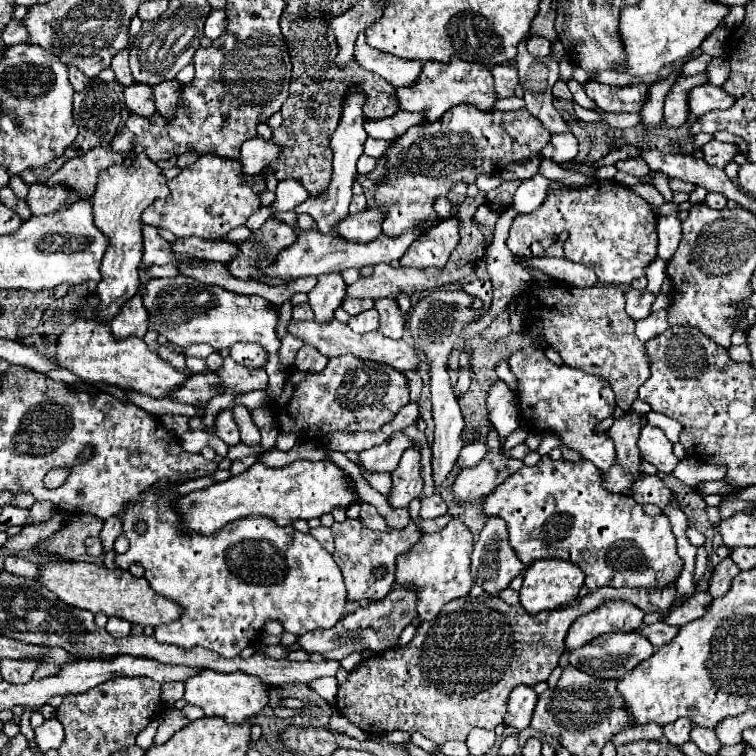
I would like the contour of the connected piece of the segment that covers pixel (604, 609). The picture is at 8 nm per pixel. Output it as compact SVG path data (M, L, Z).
M609 600L603 602L599 608L579 616L567 632L565 646L567 650L581 648L595 636L607 632L633 632L641 626L645 612L631 602L623 600Z

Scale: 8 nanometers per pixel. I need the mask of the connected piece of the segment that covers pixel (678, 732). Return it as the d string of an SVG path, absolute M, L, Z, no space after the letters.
M677 720L673 724L667 724L663 728L663 734L673 746L683 746L685 742L691 740L691 728L693 728L691 720Z

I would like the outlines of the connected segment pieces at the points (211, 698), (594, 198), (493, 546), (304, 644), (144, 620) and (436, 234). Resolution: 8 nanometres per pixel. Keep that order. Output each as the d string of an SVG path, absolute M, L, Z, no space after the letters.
M203 670L201 674L185 682L185 700L189 704L201 706L205 710L205 716L223 718L227 724L241 724L257 716L269 704L269 690L271 690L269 684L245 672L225 674L225 672L215 672L215 670Z
M599 180L593 184L573 190L549 190L545 202L531 214L519 214L513 222L507 239L507 247L513 255L543 256L545 250L557 240L557 236L567 231L569 238L565 242L565 258L589 266L599 282L603 284L631 284L635 278L645 276L645 268L657 258L657 216L653 206L641 196L629 192L615 180Z
M487 520L471 556L473 580L491 596L497 596L519 576L525 566L517 560L517 554L509 548L505 522Z
M393 588L389 592L389 598L381 600L381 604L369 604L367 608L357 608L353 614L347 614L337 622L335 628L325 630L325 632L307 632L305 636L299 638L299 644L305 652L313 654L319 652L325 658L331 660L341 660L351 652L361 652L361 650L373 650L373 652L383 652L393 646L397 646L397 638L401 630L417 616L417 596L409 592L407 588Z
M45 556L45 558L47 564L41 568L39 582L47 586L51 592L55 592L59 600L65 604L89 610L93 614L103 612L107 616L117 616L133 624L153 626L153 628L159 624L169 624L173 620L179 620L183 614L177 602L153 592L153 588L145 578L135 578L127 570L105 568L87 562L63 562L57 560L55 556Z
M449 218L417 238L401 258L401 266L431 268L445 266L459 244L459 220Z

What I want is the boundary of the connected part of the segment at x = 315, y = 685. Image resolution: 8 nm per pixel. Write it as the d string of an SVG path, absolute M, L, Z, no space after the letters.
M317 678L317 680L311 680L307 682L307 686L311 690L315 690L321 698L325 700L335 700L335 694L337 694L337 680L335 678Z

